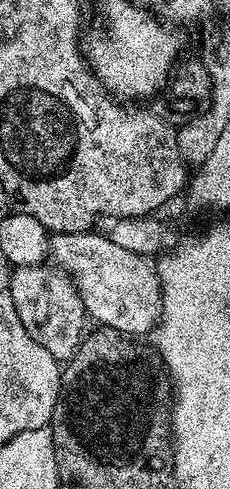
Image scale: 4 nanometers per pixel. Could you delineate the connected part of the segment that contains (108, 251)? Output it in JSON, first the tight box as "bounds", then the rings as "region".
{"bounds":[50,230,160,337],"region":[[[95,230],[56,233],[50,239],[50,259],[74,281],[82,297],[87,318],[100,327],[109,327],[125,337],[147,336],[160,321],[160,278],[145,256],[114,245]]]}

